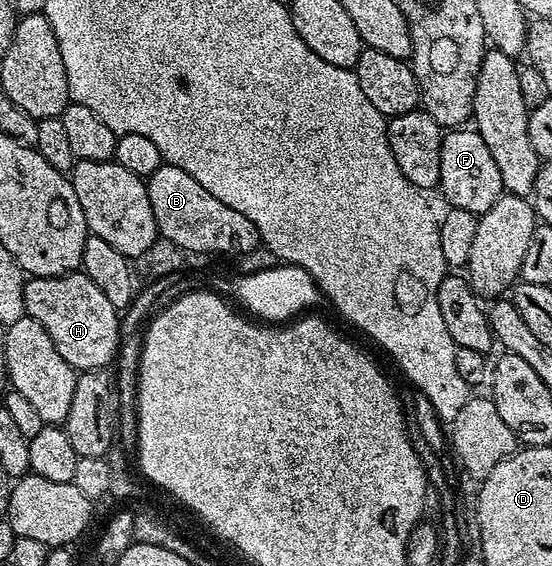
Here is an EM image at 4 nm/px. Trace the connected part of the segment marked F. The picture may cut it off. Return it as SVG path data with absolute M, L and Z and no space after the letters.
M464 126L444 131L441 142L441 174L438 191L443 192L446 202L452 208L469 210L482 214L504 195L501 174L497 170L497 162L493 162L493 154L489 154L489 146L485 146L485 138L476 132L474 127Z

